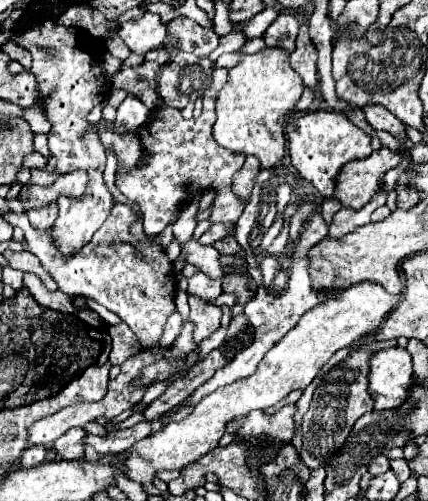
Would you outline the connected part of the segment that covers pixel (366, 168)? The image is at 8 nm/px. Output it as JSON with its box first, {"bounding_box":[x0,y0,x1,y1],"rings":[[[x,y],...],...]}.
{"bounding_box":[334,148,400,210],"rings":[[[380,148],[364,160],[344,164],[342,172],[338,174],[338,184],[334,188],[334,200],[352,210],[360,210],[376,194],[378,178],[394,168],[400,160],[400,152],[396,154],[388,148]]]}

